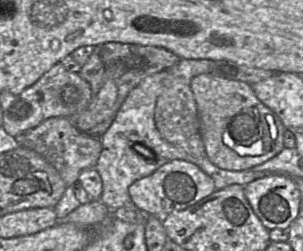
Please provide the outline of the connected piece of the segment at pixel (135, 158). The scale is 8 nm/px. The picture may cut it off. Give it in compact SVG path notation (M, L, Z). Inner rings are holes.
M180 59L171 69L147 76L129 92L112 124L100 137L101 153L95 166L102 179L102 193L98 201L111 211L116 211L118 208L139 210L130 198L129 186L136 180L151 175L159 167L173 160L185 160L198 166L213 179L216 190L230 185L245 186L254 180L272 175L250 169L243 171L221 169L212 164L206 156L195 158L183 149L173 146L165 141L158 132L154 121L154 111L157 98L167 84L167 72L172 76L178 76L186 83L190 83L191 79L197 75L210 74L210 65L211 60L208 59ZM145 153L154 153L154 160L151 161L151 156L146 157Z

